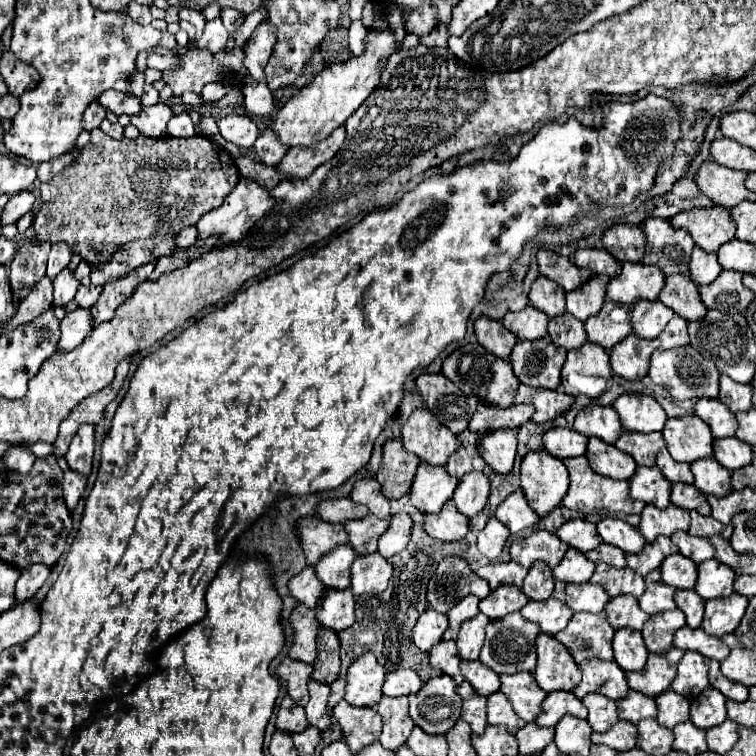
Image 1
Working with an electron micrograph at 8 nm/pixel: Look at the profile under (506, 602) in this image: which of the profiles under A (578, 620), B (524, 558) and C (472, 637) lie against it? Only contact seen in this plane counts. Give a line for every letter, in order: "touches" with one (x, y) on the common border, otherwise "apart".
A: apart
B: apart
C: touches (485, 615)

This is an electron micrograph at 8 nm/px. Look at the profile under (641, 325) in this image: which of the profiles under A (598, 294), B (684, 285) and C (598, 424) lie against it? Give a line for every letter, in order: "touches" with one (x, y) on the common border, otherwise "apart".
A: apart
B: touches (666, 306)
C: apart

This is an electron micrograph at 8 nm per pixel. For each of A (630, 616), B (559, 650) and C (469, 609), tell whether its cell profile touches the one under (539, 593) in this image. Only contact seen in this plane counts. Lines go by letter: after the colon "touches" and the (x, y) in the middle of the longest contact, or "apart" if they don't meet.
A: apart
B: apart
C: apart

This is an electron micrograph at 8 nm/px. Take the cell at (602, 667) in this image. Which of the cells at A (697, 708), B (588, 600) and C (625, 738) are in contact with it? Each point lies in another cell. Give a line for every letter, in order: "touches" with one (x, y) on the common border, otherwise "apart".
A: apart
B: apart
C: apart

